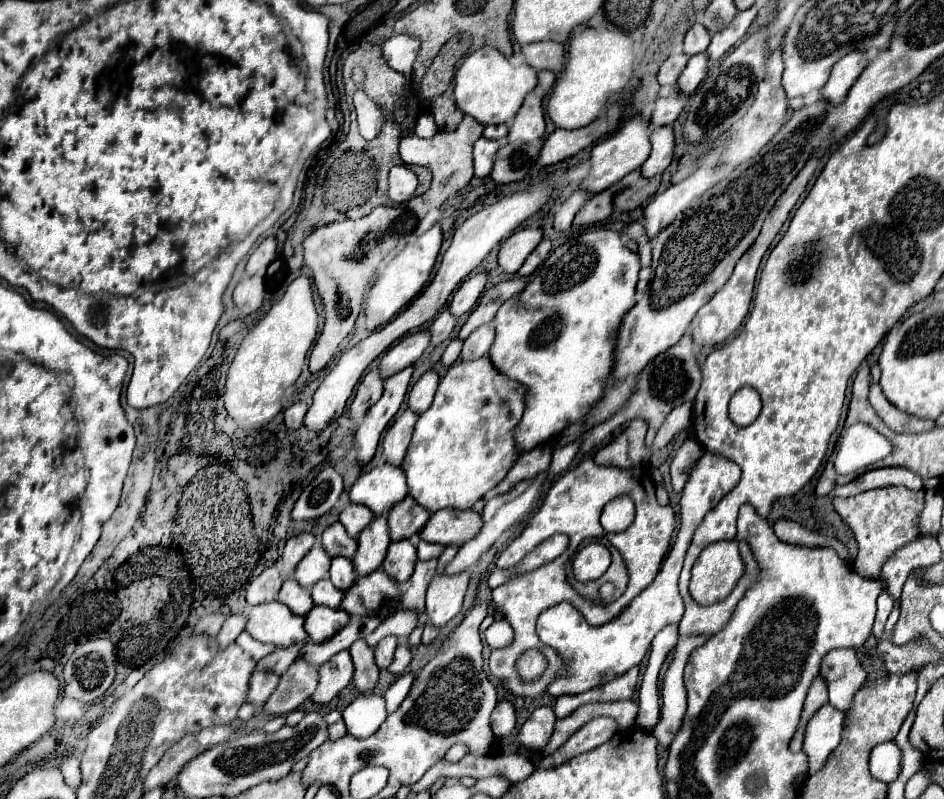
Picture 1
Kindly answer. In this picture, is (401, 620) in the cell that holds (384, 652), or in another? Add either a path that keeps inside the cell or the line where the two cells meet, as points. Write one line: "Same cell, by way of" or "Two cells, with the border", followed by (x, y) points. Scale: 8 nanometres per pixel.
Two cells, with the border (375, 646), (378, 645), (378, 643), (380, 643), (382, 639), (385, 639), (389, 636), (397, 637), (397, 640), (399, 640), (400, 643)

